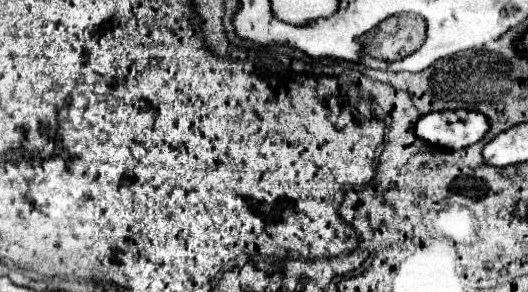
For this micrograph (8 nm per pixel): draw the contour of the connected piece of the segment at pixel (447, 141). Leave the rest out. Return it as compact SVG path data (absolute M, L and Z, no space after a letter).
M452 110L430 112L416 122L416 136L434 148L460 150L478 142L488 130L488 120L480 112Z

